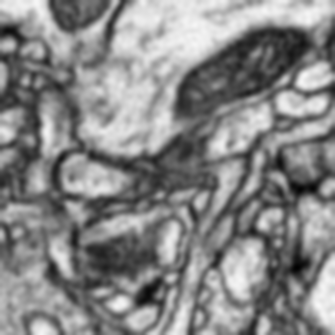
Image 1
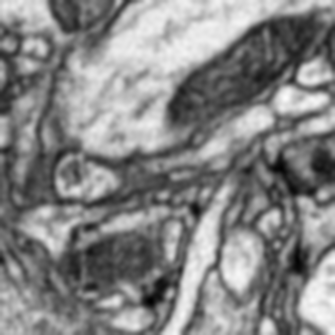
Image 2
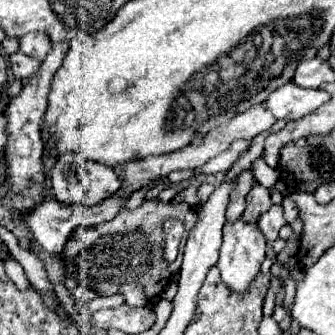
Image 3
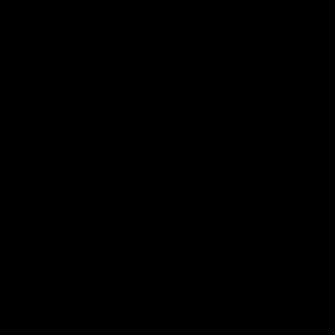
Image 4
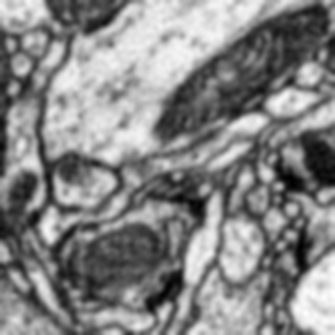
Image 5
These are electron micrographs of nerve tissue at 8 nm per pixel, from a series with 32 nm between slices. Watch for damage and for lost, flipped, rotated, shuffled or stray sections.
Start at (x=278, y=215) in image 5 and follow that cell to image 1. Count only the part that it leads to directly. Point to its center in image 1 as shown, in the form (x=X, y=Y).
(x=272, y=215)

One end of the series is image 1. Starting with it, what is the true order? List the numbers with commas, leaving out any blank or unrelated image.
1, 2, 3, 5

